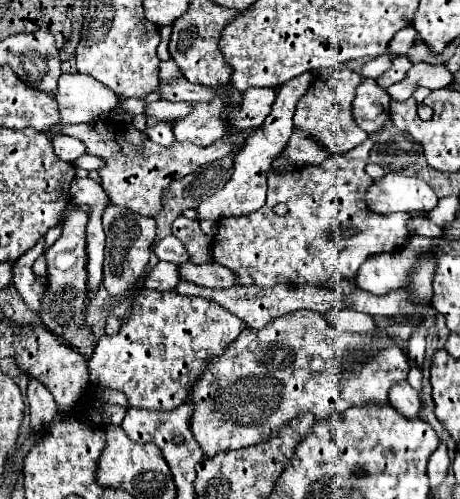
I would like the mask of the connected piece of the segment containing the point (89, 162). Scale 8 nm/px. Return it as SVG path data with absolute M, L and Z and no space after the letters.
M83 155L75 161L75 165L83 167L83 169L91 169L91 171L101 171L105 165L105 159L97 157L97 155Z

